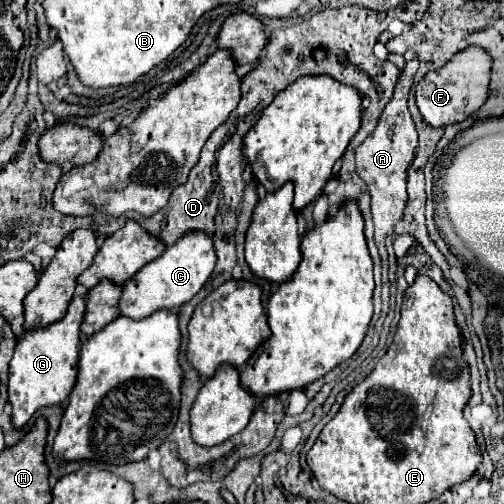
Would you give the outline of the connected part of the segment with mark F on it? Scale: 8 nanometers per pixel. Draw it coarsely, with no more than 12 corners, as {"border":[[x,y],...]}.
{"border":[[468,46],[418,82],[416,106],[434,128],[486,102],[492,56]]}

